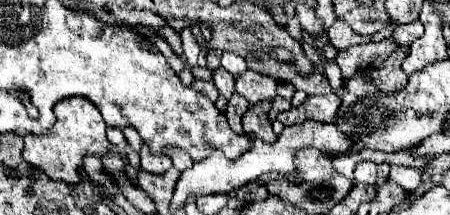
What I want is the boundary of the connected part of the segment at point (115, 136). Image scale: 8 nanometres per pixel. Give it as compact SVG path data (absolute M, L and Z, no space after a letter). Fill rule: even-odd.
M108 127L108 129L106 129L106 137L108 137L108 141L110 141L110 143L114 143L114 145L118 145L118 147L120 147L120 154L122 156L122 159L125 164L127 164L128 160L126 157L126 139L124 139L122 131Z

